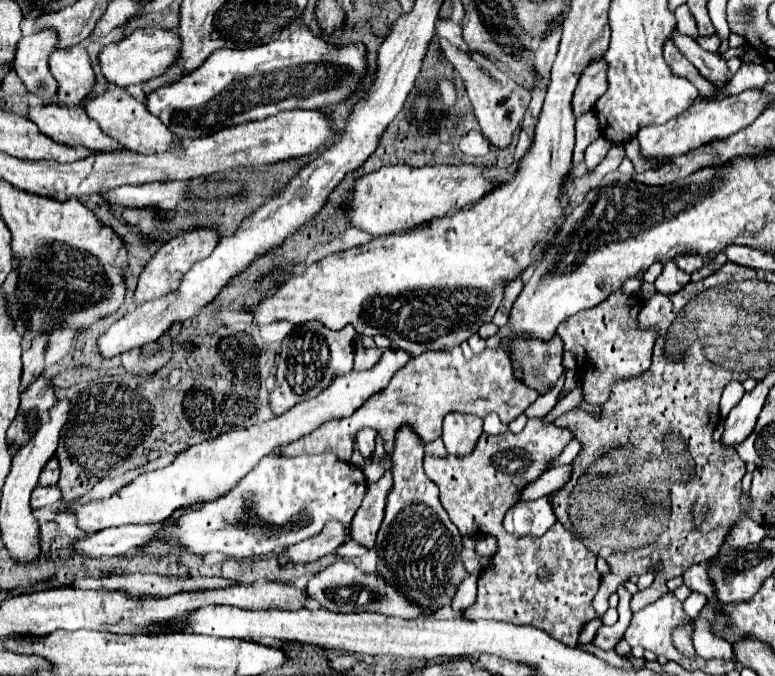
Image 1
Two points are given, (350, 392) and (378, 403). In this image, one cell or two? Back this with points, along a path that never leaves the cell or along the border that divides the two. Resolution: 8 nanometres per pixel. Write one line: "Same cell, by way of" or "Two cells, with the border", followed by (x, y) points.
Two cells, with the border (342, 419), (353, 415), (353, 412), (356, 412), (357, 408), (360, 408), (369, 399), (369, 396), (386, 388), (392, 379)

